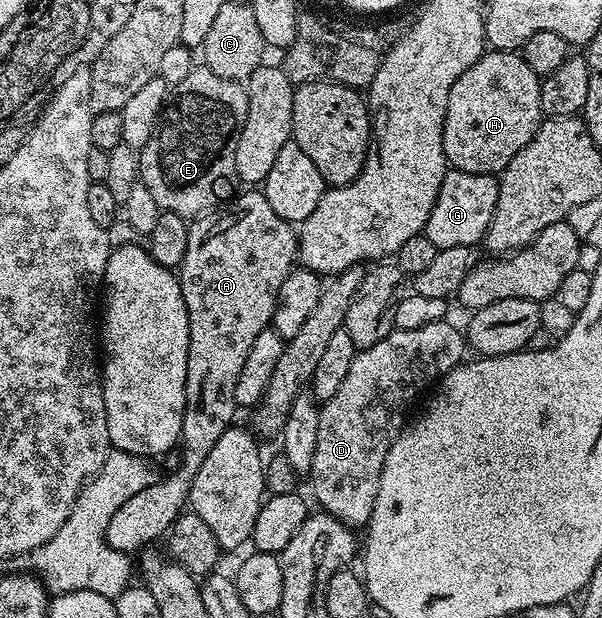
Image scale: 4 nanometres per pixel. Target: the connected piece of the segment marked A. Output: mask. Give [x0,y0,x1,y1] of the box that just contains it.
[105,190,299,552]

